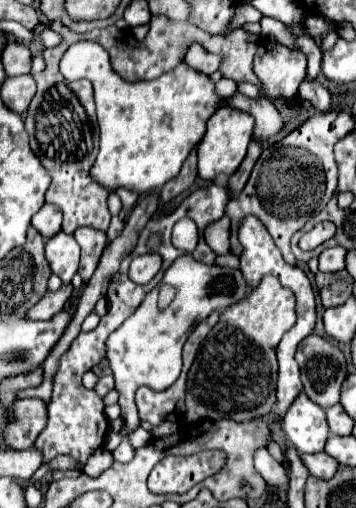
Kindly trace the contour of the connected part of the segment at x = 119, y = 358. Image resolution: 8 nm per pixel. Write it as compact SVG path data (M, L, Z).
M183 254L171 264L171 268L165 272L163 284L175 288L175 298L165 310L159 312L159 304L157 304L159 286L157 286L143 298L143 304L135 310L135 314L129 316L121 324L121 328L107 338L105 358L113 370L117 390L121 392L121 417L124 419L124 427L120 431L122 442L112 452L117 462L129 462L135 452L127 442L127 432L135 430L141 422L135 404L135 390L141 386L147 386L151 390L169 388L181 374L181 360L179 360L181 348L187 336L197 326L197 322L207 318L213 310L229 308L231 304L245 298L249 292L249 286L241 270L207 266L203 262L197 262L191 254Z

